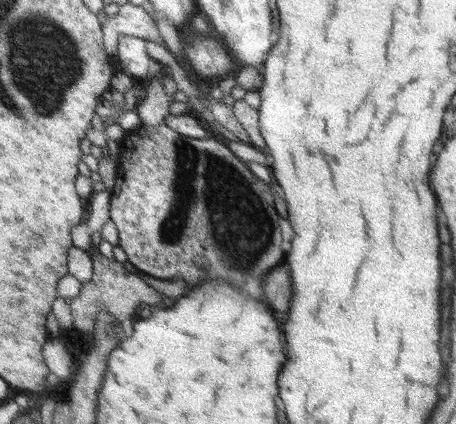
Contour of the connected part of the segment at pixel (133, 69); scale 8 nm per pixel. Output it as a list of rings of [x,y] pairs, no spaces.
[[[122,36],[120,38],[120,62],[125,66],[125,72],[135,80],[149,75],[150,55],[146,53],[144,43],[145,40],[136,36]]]

